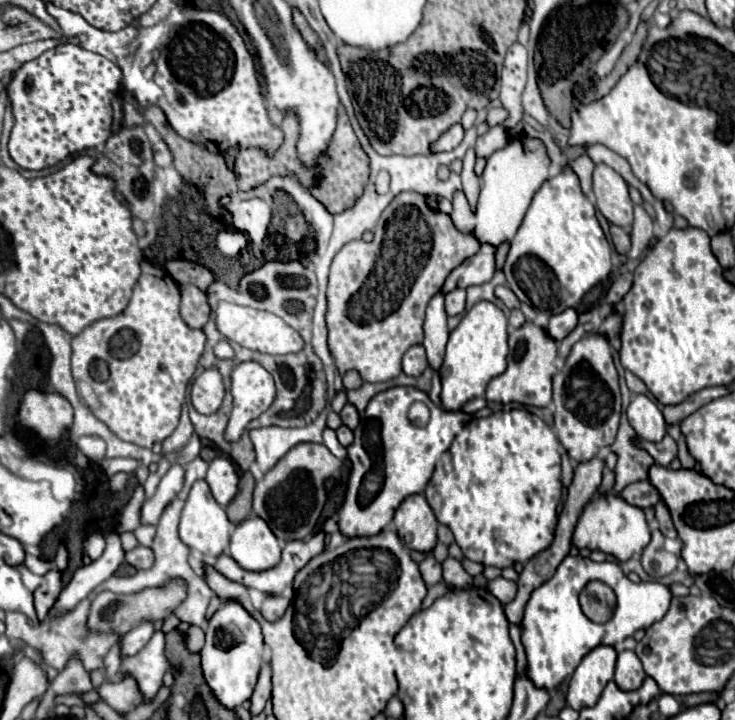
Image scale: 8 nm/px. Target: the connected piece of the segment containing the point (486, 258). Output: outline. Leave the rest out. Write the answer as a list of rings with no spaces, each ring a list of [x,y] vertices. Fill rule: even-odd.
[[[483,244],[481,250],[467,258],[463,264],[459,264],[445,280],[441,292],[447,294],[455,288],[469,288],[485,284],[495,274],[495,248],[491,244]]]

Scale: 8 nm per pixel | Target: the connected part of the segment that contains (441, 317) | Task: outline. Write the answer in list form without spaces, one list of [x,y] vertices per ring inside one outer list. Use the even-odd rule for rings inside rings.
[[[435,294],[427,306],[427,316],[425,316],[425,340],[423,346],[427,350],[427,360],[431,368],[439,368],[445,356],[445,344],[449,338],[449,328],[447,328],[447,314],[443,308],[443,294]]]

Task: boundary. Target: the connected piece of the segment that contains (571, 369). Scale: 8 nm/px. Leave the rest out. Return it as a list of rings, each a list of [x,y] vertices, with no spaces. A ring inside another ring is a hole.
[[[587,334],[579,344],[575,344],[563,370],[553,376],[553,404],[555,432],[573,460],[591,460],[601,446],[613,444],[621,414],[621,392],[611,346],[603,336]]]

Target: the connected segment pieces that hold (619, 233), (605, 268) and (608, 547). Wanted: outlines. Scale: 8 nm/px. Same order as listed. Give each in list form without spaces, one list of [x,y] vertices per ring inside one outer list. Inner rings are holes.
[[[611,226],[611,240],[619,254],[625,254],[631,250],[631,236],[627,234],[627,230],[623,230],[619,226]]]
[[[569,164],[545,180],[511,240],[503,266],[507,286],[515,296],[547,316],[575,308],[581,298],[611,272],[611,243],[605,238],[595,206],[581,192],[579,178]]]
[[[609,490],[605,494],[597,492],[591,498],[591,504],[583,508],[583,516],[579,516],[579,524],[575,524],[575,536],[571,538],[571,544],[575,548],[601,550],[609,556],[615,556],[619,562],[625,562],[631,556],[641,554],[649,540],[651,532],[643,510],[637,506],[629,506],[615,490]]]

